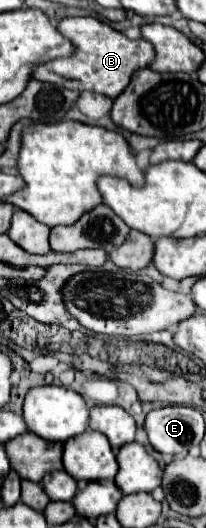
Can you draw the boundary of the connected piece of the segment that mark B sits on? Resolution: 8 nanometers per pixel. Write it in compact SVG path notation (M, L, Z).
M64 18L60 20L58 30L74 42L76 54L38 66L34 70L36 80L44 80L68 90L90 90L108 98L116 98L130 84L132 74L140 68L148 68L154 60L154 46L148 40L130 40L98 18Z

